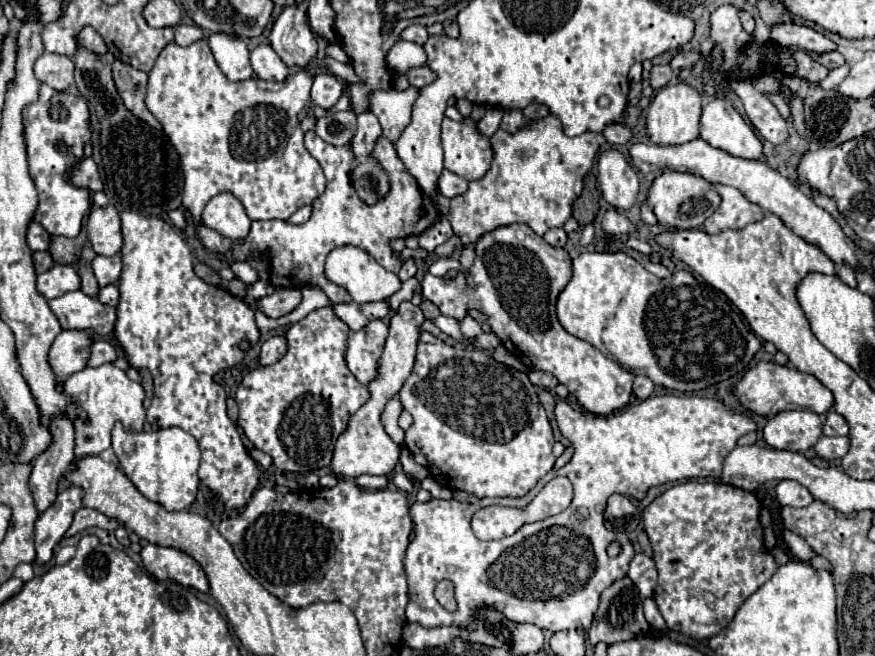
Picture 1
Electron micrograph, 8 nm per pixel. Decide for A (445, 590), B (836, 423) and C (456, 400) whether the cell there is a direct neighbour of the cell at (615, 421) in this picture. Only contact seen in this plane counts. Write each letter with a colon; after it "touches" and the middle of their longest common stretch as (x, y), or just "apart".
A: touches (453, 596)
B: apart
C: touches (516, 497)

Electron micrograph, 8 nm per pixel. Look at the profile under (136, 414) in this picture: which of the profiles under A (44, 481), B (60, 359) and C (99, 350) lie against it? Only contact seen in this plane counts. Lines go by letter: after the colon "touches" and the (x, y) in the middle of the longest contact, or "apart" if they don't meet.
A: touches (73, 444)
B: touches (74, 372)
C: touches (99, 365)

